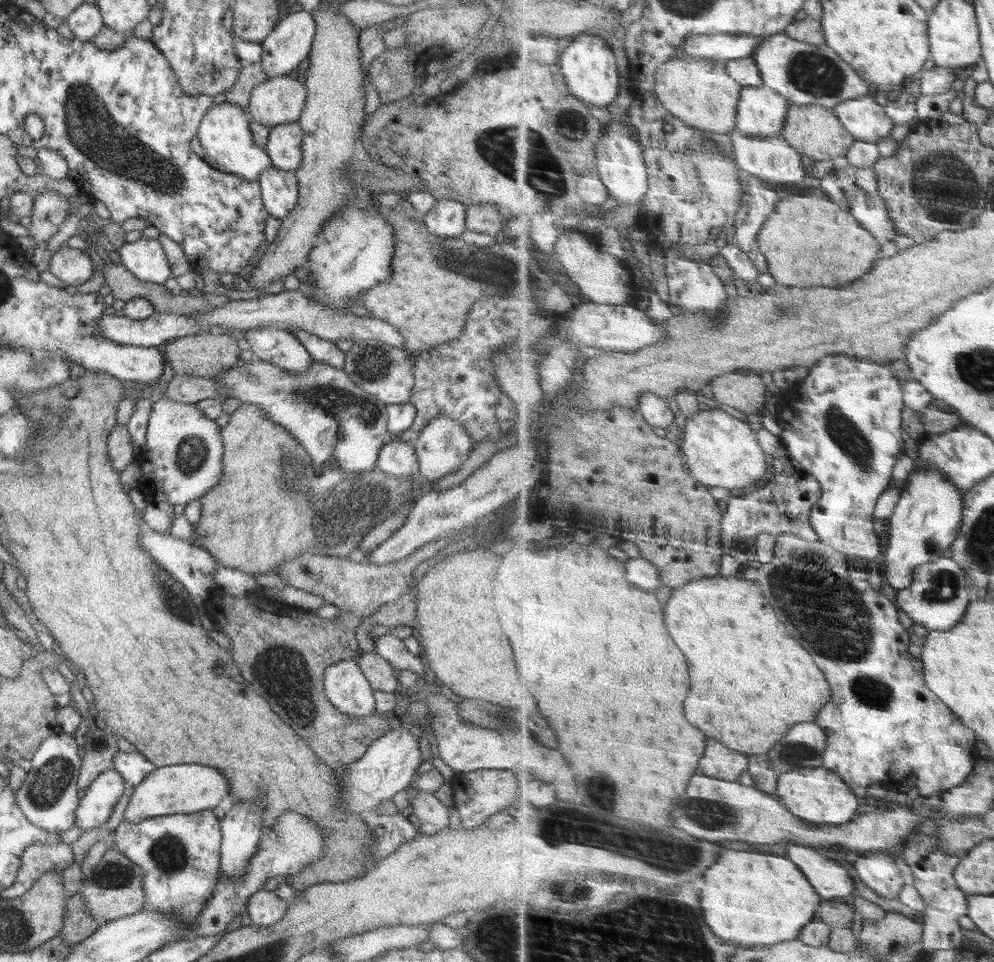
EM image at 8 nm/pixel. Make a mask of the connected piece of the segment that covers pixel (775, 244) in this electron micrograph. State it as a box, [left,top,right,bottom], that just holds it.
[758,189,883,288]

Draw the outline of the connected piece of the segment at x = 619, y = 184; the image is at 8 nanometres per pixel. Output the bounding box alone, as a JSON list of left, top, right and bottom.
[597,119,650,205]

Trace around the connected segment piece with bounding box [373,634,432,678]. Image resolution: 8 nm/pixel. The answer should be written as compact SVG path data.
M387 634L379 638L373 638L373 640L376 644L375 652L388 660L397 670L412 670L419 677L424 676L424 674L428 678L432 677L424 660L411 654L400 638Z

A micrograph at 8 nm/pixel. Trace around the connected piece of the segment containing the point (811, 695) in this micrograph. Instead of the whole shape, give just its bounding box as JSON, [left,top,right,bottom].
[665,574,831,754]

